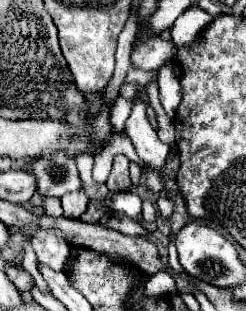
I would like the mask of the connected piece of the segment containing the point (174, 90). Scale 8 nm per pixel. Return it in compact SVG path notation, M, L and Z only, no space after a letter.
M172 62L164 64L158 70L158 88L160 88L160 102L166 114L174 118L174 112L182 102L182 86L180 86L180 80L172 74Z

